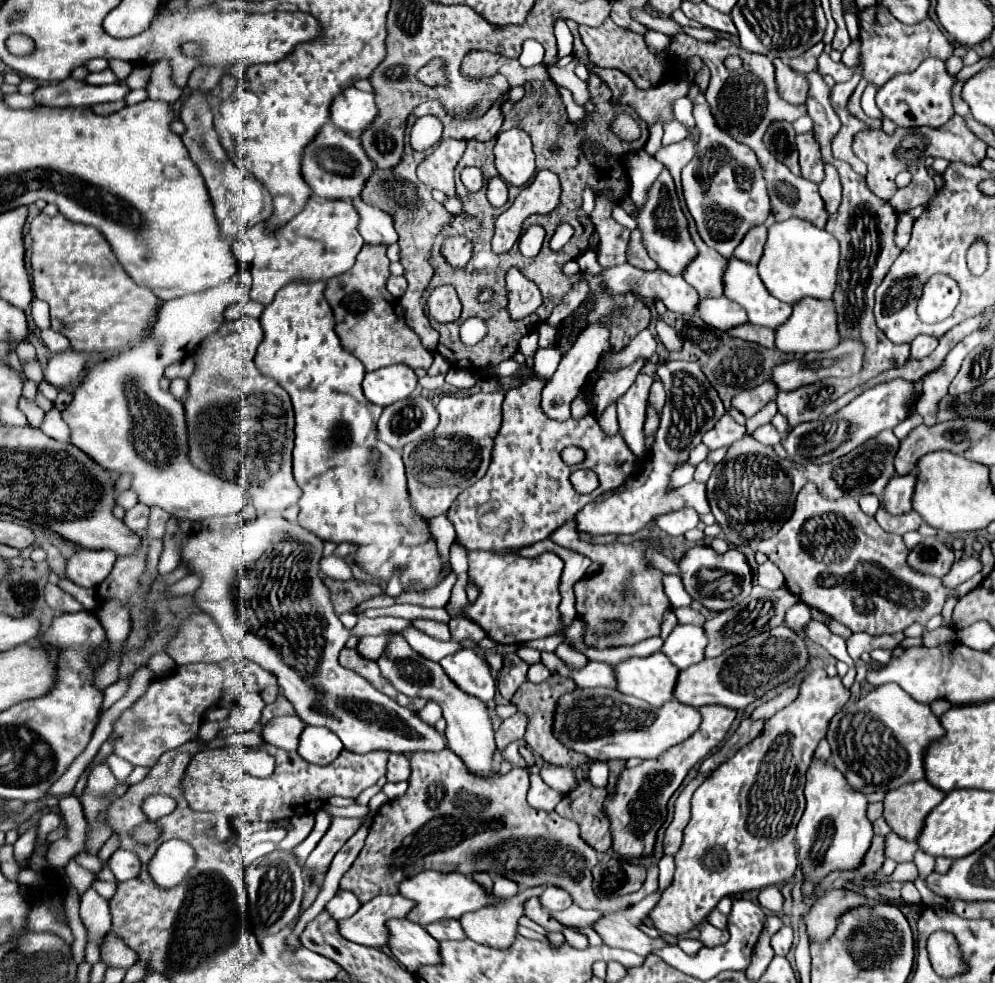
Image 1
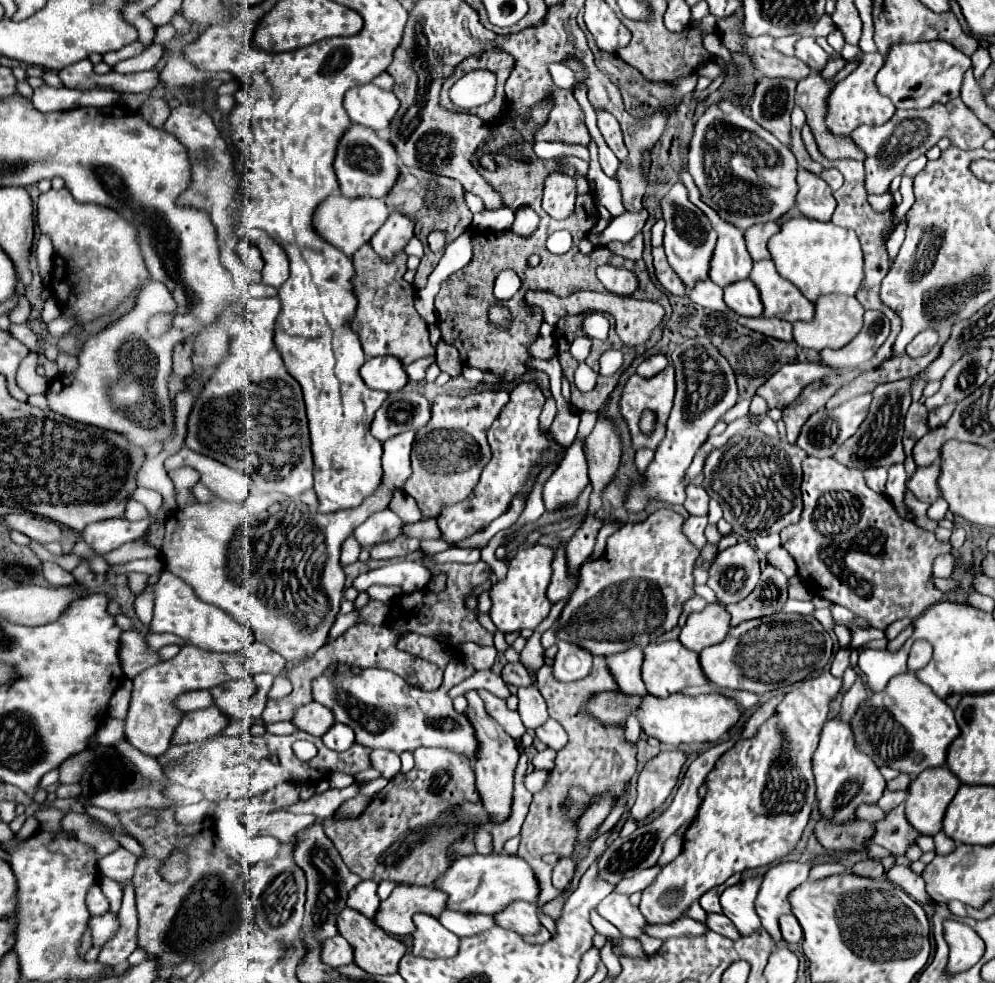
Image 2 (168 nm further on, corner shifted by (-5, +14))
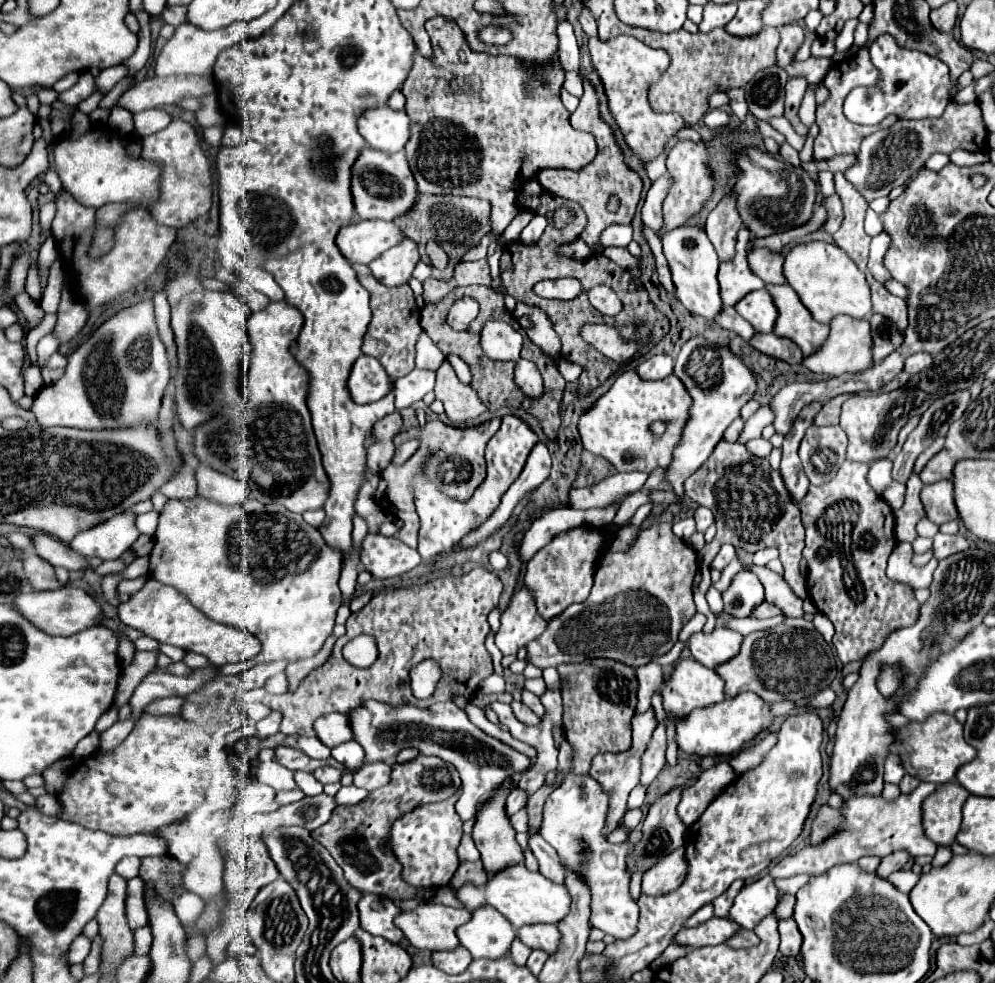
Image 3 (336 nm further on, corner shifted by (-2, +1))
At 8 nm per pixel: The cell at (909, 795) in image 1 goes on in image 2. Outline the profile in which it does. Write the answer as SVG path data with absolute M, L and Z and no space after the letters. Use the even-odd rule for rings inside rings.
M927 768L909 786L905 812L913 828L925 836L935 836L943 828L945 808L951 804L961 780L947 768Z

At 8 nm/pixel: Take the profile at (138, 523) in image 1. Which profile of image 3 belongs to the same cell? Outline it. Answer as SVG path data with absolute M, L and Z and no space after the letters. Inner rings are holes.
M126 511L94 529L82 531L72 539L70 547L84 557L98 557L102 561L118 559L140 535L134 525L134 517L136 515L132 511Z

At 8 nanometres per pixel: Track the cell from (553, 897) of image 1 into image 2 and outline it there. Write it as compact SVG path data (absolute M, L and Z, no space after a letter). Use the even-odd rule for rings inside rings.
M559 858L557 860L557 864L553 868L553 886L557 890L563 890L571 882L571 878L573 878L573 866L575 864L573 864L571 858Z

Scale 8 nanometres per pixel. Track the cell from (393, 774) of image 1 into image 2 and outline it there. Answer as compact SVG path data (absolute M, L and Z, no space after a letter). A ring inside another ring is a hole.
M373 750L369 754L369 760L371 760L371 768L381 772L381 776L385 778L393 778L401 770L399 754L389 752L389 750Z

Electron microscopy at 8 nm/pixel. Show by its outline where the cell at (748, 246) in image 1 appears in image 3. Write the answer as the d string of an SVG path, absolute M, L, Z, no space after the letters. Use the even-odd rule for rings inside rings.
M754 247L748 251L748 265L764 283L772 283L772 285L786 283L782 275L782 265L784 265L782 253L774 253L764 247Z

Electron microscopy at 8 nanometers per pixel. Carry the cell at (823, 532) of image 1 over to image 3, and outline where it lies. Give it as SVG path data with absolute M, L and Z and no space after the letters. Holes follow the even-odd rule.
M844 461L836 477L824 485L810 485L806 497L800 503L802 525L806 529L806 547L802 557L808 563L808 593L818 611L824 613L836 629L832 639L842 663L858 661L872 649L880 649L890 633L910 627L918 621L920 603L914 597L914 589L904 583L894 583L886 577L886 561L894 551L894 513L892 507L870 489L866 481L868 465Z

